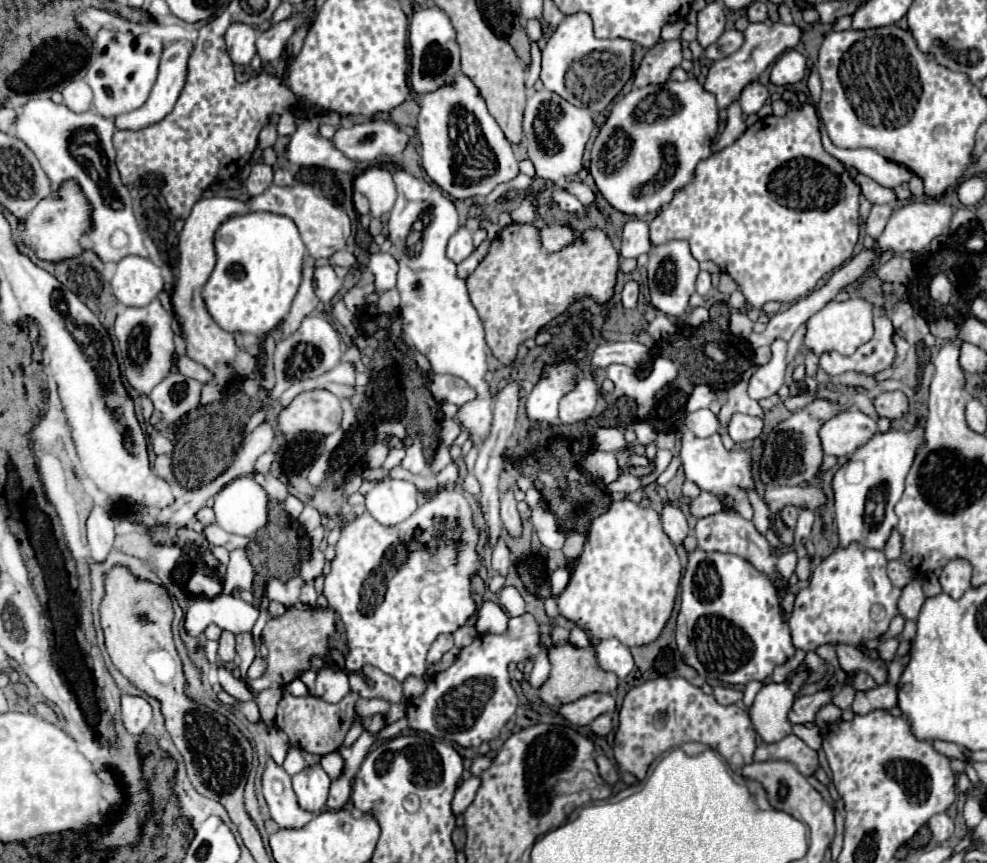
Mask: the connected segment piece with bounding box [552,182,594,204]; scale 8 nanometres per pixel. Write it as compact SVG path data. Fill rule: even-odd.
M566 182L564 186L554 184L552 188L564 188L566 192L574 194L582 204L592 204L592 202L594 202L594 192L592 192L586 184L582 184L582 182Z

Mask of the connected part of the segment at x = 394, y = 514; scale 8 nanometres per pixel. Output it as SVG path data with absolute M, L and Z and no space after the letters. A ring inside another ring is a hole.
M386 480L364 494L366 512L380 524L404 522L418 508L418 488L406 480Z

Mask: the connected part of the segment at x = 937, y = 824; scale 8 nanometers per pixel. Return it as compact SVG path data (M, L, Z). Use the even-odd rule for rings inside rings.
M936 814L930 818L928 828L932 832L932 840L936 842L946 842L954 834L954 820L948 814Z

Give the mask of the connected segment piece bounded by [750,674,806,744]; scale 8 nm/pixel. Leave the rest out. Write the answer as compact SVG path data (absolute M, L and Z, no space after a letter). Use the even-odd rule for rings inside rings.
M798 674L790 682L782 682L782 684L770 682L762 686L762 690L758 692L750 708L750 718L758 736L766 744L778 742L792 732L792 724L788 722L788 710L792 708L792 702L804 678L806 674Z

